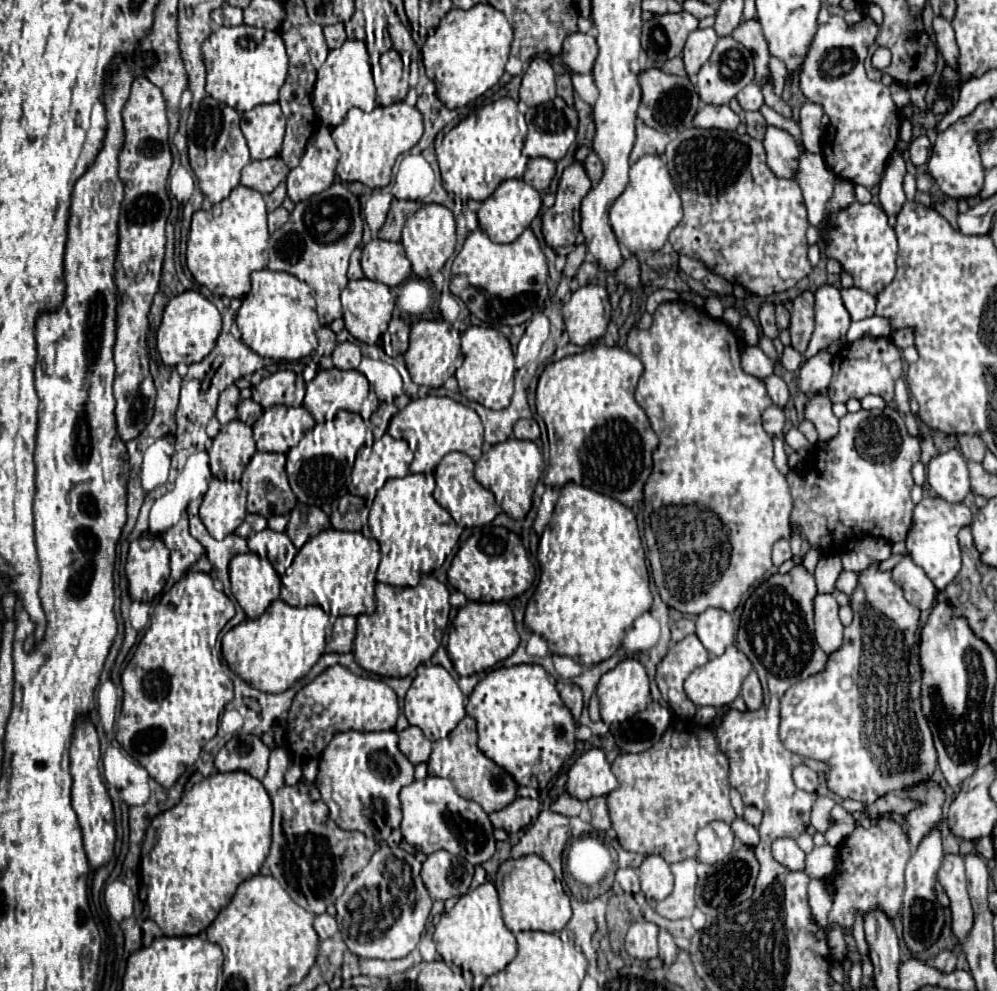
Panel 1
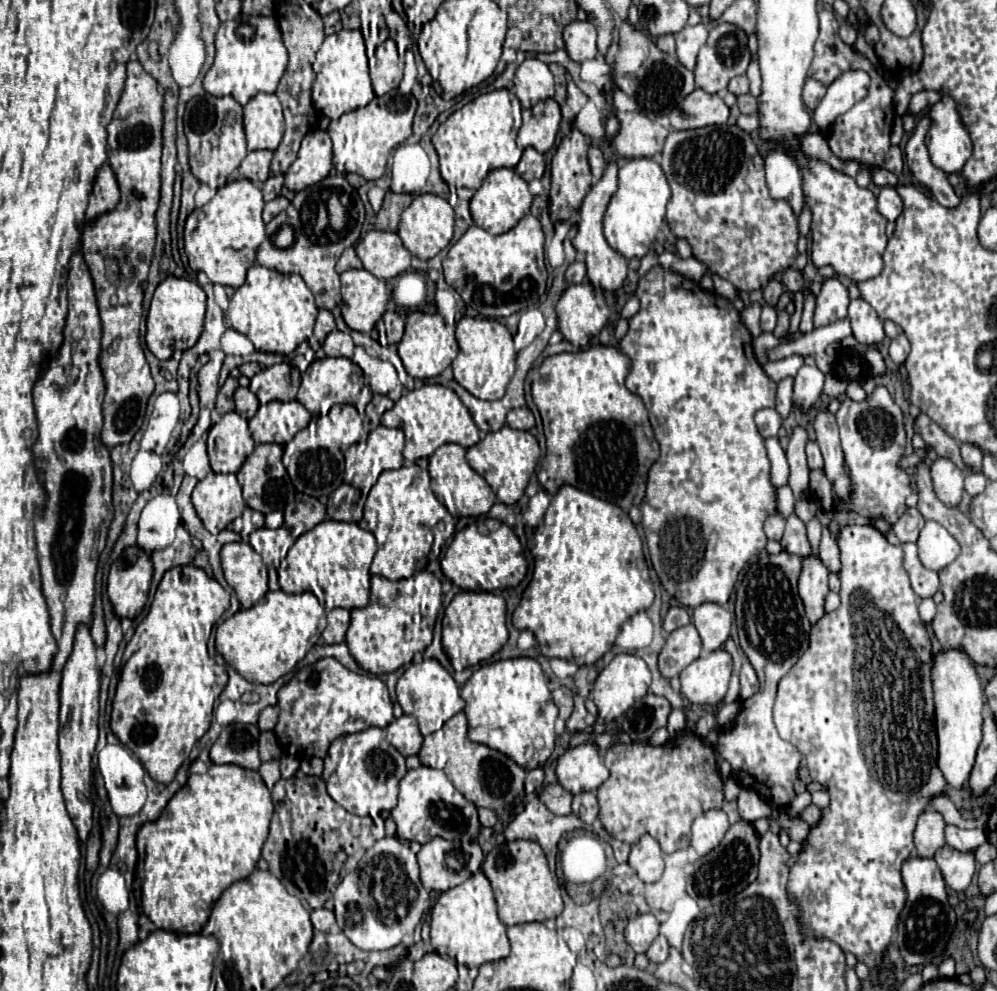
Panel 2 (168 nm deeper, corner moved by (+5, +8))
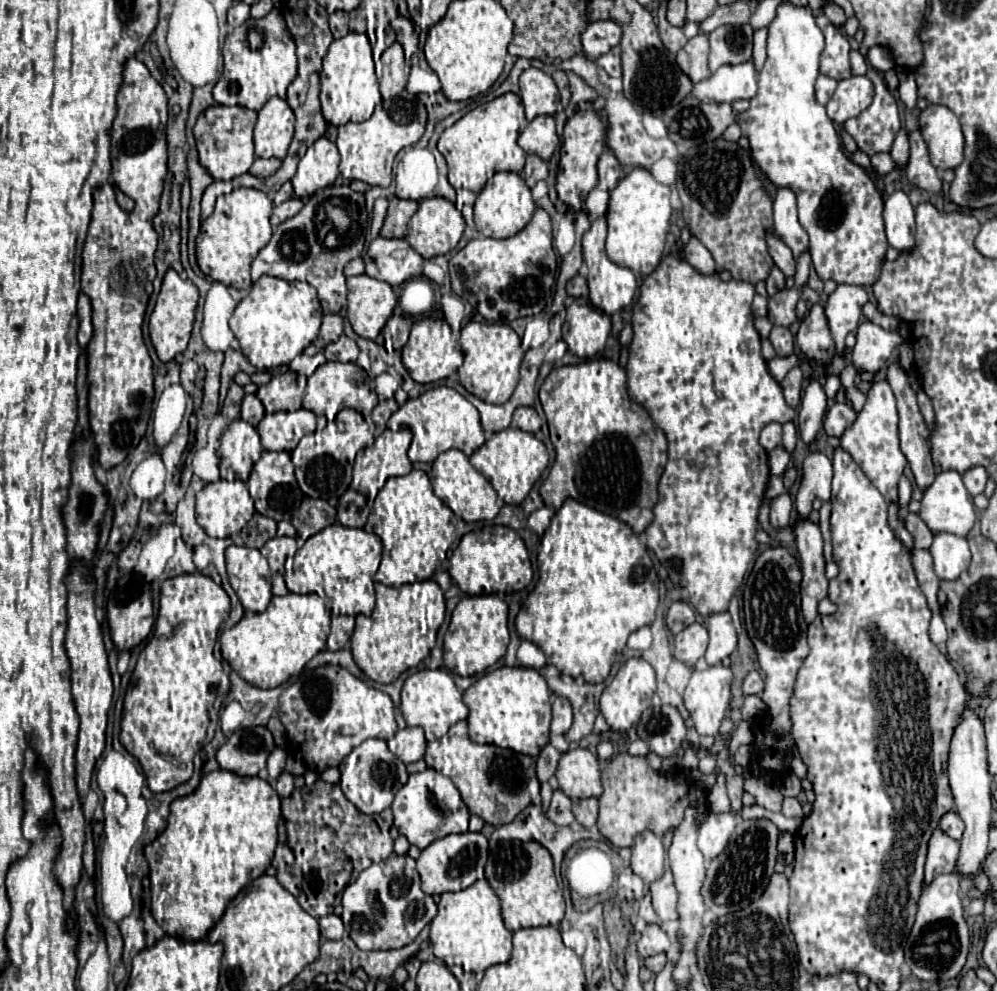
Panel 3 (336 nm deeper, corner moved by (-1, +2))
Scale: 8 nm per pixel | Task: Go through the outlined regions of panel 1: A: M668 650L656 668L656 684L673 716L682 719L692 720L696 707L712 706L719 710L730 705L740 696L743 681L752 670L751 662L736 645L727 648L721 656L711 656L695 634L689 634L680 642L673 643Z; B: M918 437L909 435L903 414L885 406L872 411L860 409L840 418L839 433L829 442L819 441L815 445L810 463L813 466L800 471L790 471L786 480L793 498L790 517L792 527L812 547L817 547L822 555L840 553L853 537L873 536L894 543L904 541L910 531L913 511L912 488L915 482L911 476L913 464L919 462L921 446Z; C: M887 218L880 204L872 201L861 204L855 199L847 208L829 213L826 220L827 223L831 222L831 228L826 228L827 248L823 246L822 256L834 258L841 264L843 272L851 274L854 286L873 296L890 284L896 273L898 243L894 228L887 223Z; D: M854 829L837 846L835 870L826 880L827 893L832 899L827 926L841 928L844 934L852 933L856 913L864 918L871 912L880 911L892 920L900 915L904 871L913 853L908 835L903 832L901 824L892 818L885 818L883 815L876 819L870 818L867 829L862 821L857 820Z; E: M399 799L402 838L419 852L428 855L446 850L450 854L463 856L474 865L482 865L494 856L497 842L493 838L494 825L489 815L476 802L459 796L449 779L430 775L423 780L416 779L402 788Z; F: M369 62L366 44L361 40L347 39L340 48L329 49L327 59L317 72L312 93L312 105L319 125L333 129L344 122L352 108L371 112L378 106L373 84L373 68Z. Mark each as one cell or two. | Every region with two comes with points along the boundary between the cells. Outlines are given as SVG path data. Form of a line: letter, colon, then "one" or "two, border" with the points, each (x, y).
A: two, border (710, 655), (704, 664), (698, 666), (683, 683), (684, 693), (695, 707)
B: one
C: one
D: one
E: one
F: one

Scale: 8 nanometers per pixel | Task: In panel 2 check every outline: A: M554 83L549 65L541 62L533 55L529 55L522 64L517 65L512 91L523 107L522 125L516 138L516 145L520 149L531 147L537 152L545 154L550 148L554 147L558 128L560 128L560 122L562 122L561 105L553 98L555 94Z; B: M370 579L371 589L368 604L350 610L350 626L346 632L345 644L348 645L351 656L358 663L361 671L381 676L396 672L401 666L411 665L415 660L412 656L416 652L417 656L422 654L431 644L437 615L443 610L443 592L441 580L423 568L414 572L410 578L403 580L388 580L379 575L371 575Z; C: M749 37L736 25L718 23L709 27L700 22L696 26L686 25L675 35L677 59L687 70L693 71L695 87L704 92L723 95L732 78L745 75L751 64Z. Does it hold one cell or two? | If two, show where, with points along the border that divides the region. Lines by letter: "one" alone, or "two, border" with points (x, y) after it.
A: two, border (552, 97), (540, 99), (535, 104), (523, 109)
B: one
C: two, border (710, 28), (707, 39), (698, 50), (694, 70)

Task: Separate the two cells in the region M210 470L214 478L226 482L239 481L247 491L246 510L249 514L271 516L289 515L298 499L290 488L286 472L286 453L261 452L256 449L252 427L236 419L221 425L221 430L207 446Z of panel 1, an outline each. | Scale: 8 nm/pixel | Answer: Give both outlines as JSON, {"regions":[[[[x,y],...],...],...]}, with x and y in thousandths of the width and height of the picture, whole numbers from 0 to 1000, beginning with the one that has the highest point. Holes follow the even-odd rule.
{"regions":[[[[237,423],[222,429],[222,434],[208,450],[211,474],[215,482],[240,485],[257,453],[253,431]]],[[[256,456],[243,482],[240,483],[245,495],[248,495],[247,515],[250,519],[261,519],[267,524],[272,521],[290,520],[299,504],[291,492],[287,476],[287,457]]]]}

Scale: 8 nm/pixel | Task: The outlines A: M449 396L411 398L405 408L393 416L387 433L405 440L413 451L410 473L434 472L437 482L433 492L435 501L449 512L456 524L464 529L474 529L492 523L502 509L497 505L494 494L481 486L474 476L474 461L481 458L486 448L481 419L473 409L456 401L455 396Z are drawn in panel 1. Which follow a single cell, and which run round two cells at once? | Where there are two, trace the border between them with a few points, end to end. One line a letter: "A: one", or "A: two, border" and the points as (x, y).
A: two, border (473, 461), (462, 451), (449, 451), (438, 462), (433, 471)

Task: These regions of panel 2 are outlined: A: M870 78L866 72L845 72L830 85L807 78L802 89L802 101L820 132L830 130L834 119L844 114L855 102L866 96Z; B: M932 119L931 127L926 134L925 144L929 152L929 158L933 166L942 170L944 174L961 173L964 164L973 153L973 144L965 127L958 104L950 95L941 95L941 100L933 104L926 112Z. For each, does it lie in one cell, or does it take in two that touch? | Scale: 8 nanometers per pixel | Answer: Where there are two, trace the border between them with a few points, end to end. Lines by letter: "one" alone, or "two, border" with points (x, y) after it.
A: two, border (826, 86), (826, 91), (821, 100), (811, 112)
B: one

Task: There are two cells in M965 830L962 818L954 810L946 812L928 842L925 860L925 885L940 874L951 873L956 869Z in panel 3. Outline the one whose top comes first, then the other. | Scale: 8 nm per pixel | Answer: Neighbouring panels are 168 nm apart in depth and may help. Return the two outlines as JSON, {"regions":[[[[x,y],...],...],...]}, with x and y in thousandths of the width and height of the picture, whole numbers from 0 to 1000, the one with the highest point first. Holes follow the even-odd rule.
{"regions":[[[[952,817],[952,819],[949,819],[949,821],[945,823],[945,826],[943,826],[942,836],[946,840],[949,840],[953,846],[964,849],[968,832],[966,832],[966,827],[962,825],[962,821],[960,821],[959,818]]],[[[943,836],[937,838],[931,850],[928,868],[928,893],[943,882],[954,881],[959,877],[964,849],[953,846]]]]}

